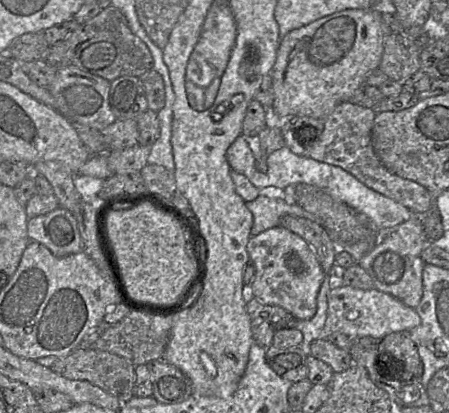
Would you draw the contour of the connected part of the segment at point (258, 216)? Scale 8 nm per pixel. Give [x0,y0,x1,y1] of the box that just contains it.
[246,194,318,237]

